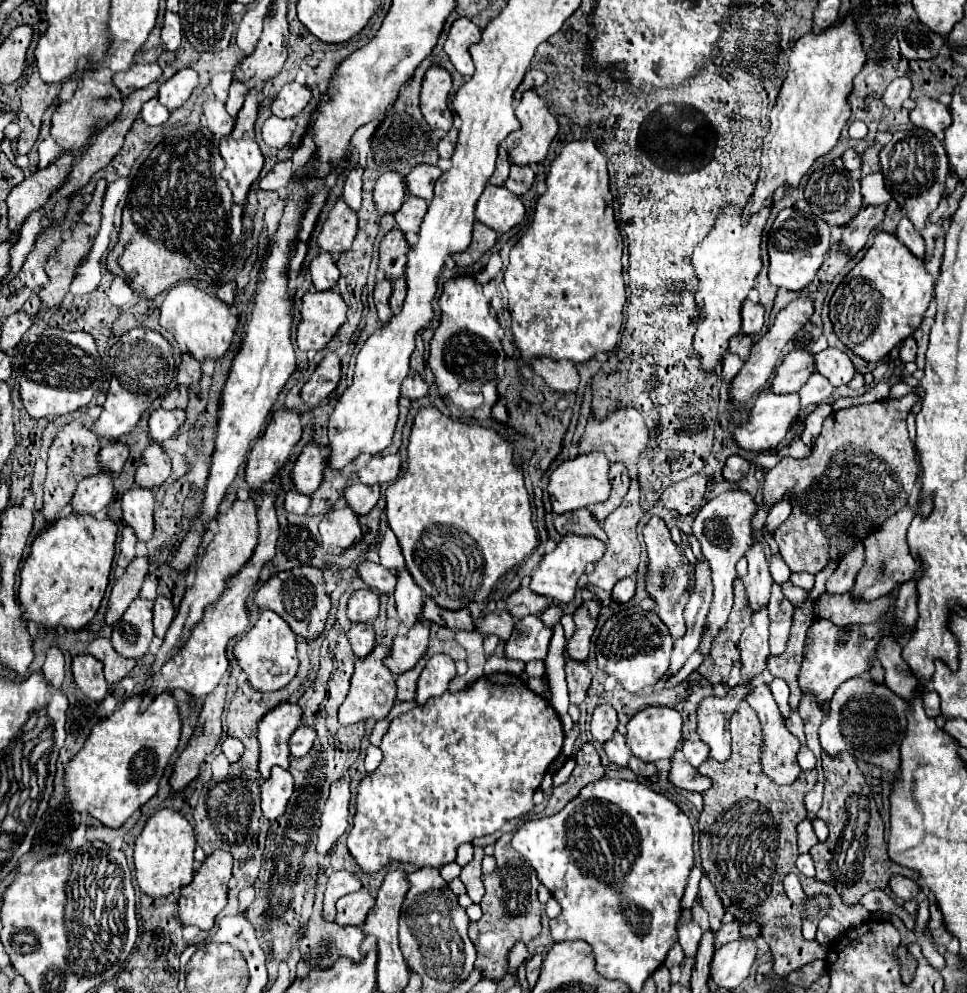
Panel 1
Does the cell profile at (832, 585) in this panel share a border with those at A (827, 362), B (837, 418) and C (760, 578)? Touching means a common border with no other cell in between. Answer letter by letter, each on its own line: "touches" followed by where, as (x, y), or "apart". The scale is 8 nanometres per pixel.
A: apart
B: touches (851, 550)
C: apart

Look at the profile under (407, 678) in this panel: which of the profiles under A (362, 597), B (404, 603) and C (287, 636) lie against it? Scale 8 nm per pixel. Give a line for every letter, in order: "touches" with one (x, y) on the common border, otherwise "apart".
A: apart
B: apart
C: apart

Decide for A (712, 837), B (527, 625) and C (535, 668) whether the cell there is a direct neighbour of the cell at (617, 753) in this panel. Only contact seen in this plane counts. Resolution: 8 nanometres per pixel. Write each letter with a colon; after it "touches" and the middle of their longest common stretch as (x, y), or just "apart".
A: apart
B: apart
C: apart

